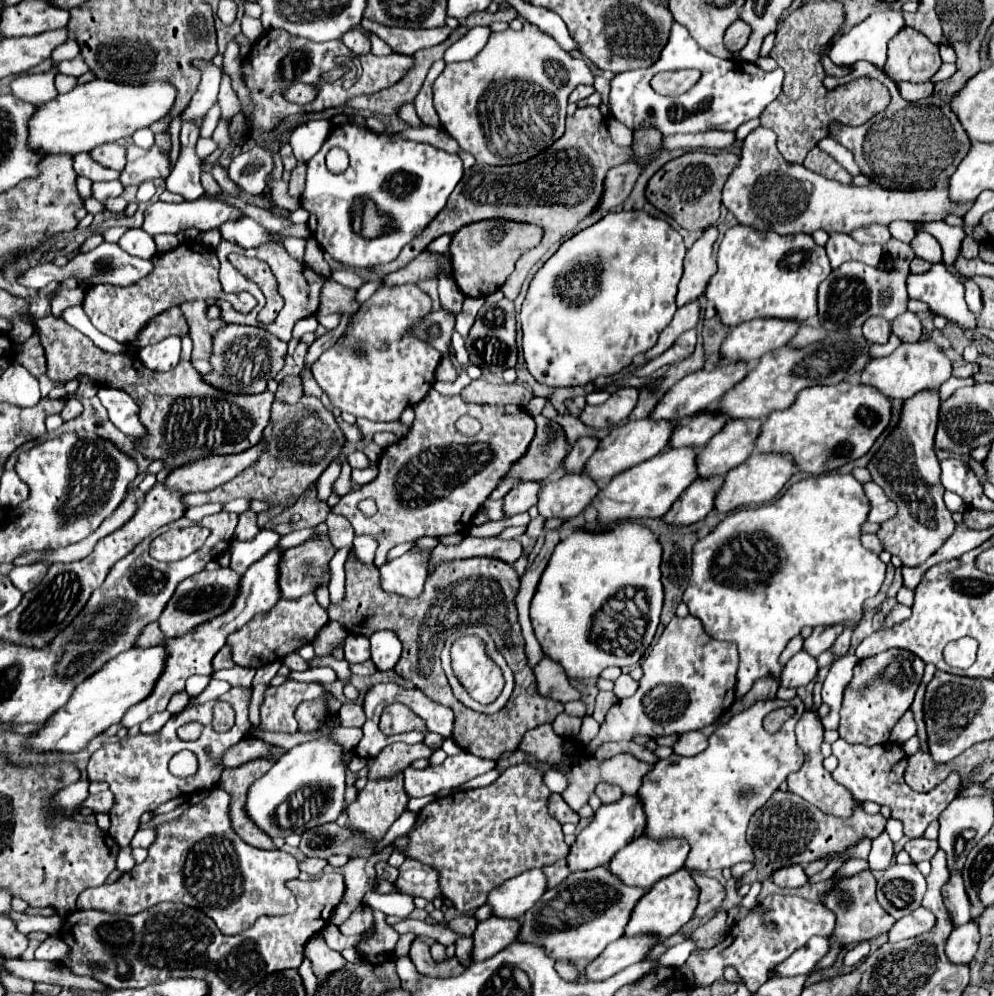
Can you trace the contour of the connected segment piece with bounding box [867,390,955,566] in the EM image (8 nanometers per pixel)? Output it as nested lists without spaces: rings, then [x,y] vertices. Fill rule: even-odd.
[[[923,390],[903,402],[895,430],[885,438],[885,444],[875,452],[867,470],[889,500],[897,504],[897,514],[875,532],[887,552],[901,558],[903,566],[917,566],[925,562],[955,530],[951,512],[943,502],[945,488],[939,482],[939,462],[935,456],[933,436],[939,416],[939,392]]]

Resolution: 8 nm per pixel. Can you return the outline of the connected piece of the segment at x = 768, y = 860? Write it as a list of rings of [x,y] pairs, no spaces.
[[[777,790],[769,802],[757,810],[747,828],[747,842],[753,848],[755,862],[753,868],[745,874],[745,882],[753,884],[767,880],[775,870],[791,864],[809,864],[817,858],[833,856],[843,852],[847,846],[855,844],[863,836],[875,838],[885,828],[887,820],[881,814],[867,814],[863,808],[853,810],[849,818],[837,818],[821,812],[817,806],[811,806],[801,796],[791,792]]]

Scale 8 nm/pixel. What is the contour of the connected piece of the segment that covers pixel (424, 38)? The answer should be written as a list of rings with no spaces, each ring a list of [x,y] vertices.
[[[369,18],[361,20],[361,26],[375,32],[381,40],[385,40],[393,52],[397,54],[405,54],[405,56],[413,56],[417,50],[441,44],[449,34],[449,26],[441,26],[441,28],[429,28],[429,30],[411,30],[411,28],[389,28],[383,26],[379,22],[373,22]]]

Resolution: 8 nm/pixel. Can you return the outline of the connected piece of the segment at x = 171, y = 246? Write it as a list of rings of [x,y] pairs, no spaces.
[[[159,234],[155,236],[155,244],[157,244],[157,252],[169,252],[175,250],[181,242],[175,234]]]

